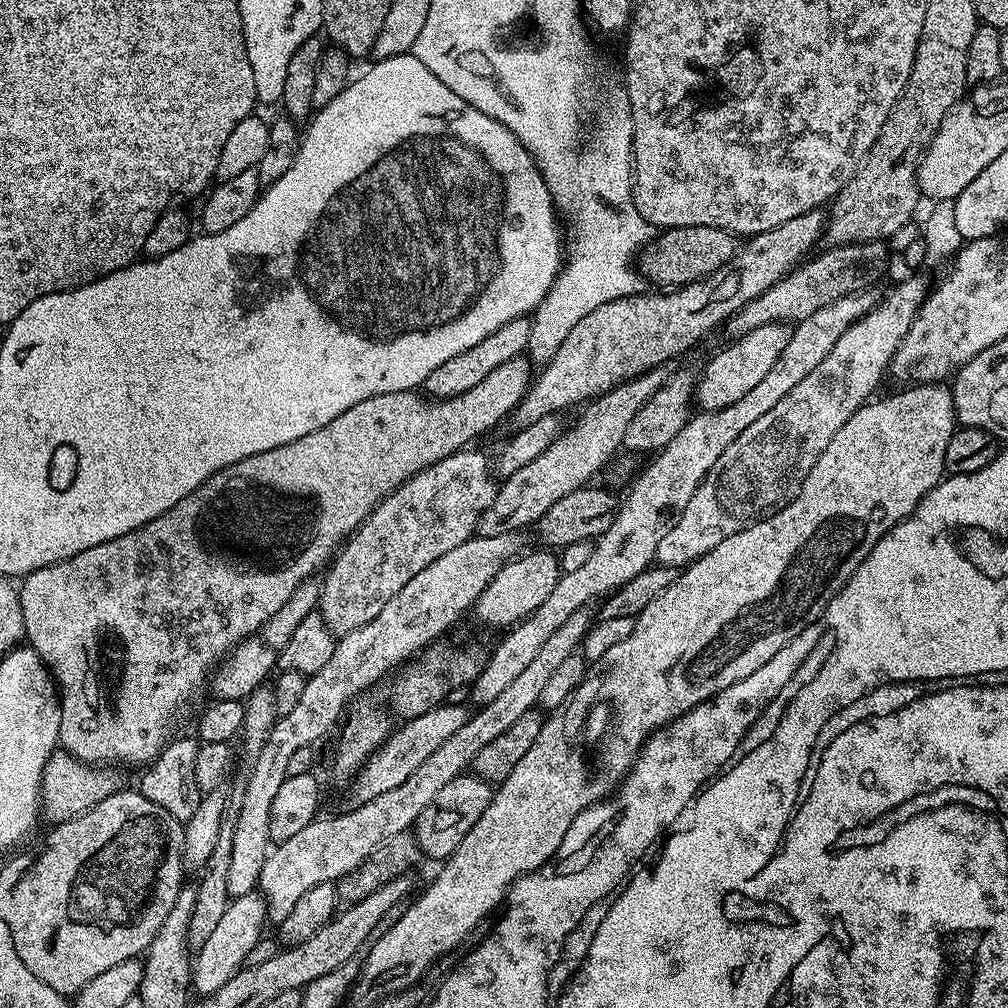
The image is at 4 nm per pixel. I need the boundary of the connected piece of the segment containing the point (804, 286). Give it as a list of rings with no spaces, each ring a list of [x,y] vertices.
[[[867,240],[861,244],[828,246],[825,247],[825,252],[817,251],[811,258],[805,259],[803,263],[793,268],[787,276],[774,282],[770,290],[758,294],[758,298],[749,301],[729,317],[726,321],[729,337],[745,336],[750,334],[750,330],[758,330],[758,326],[805,320],[816,310],[822,310],[822,306],[838,302],[838,298],[871,289],[873,287],[871,284],[884,272],[884,259],[888,256],[888,246],[882,240]]]

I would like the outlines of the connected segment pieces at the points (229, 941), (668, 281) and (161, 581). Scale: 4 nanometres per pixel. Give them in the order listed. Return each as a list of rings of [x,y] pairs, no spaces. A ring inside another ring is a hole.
[[[257,891],[235,897],[229,901],[221,921],[214,926],[213,933],[206,938],[203,946],[197,949],[192,969],[192,988],[197,995],[205,996],[216,993],[230,980],[243,965],[246,954],[263,937],[264,924],[267,923],[267,908],[263,897]],[[264,923],[264,924],[263,924]],[[197,956],[197,957],[196,957]]]
[[[682,226],[661,231],[648,241],[642,249],[642,276],[645,281],[653,280],[656,284],[665,284],[665,289],[672,290],[677,286],[706,279],[724,263],[730,262],[738,249],[737,237],[726,230],[714,226]]]
[[[524,356],[510,358],[510,362],[502,362],[502,366],[496,367],[488,377],[482,378],[478,386],[473,386],[472,389],[466,390],[466,394],[458,394],[449,400],[425,398],[416,390],[378,394],[374,398],[366,398],[358,402],[358,406],[350,406],[350,410],[342,410],[338,418],[326,422],[326,426],[318,426],[318,430],[312,431],[311,434],[302,434],[302,438],[294,438],[294,442],[274,446],[274,450],[247,456],[218,470],[210,478],[201,480],[193,492],[186,494],[186,498],[182,498],[182,502],[170,506],[166,514],[146,522],[146,526],[138,530],[130,530],[130,534],[110,538],[110,542],[102,542],[102,546],[88,546],[86,550],[62,562],[42,566],[31,572],[29,576],[23,577],[18,591],[24,619],[24,634],[27,643],[38,653],[53,681],[58,685],[59,747],[81,760],[83,764],[93,766],[117,766],[116,764],[147,766],[151,764],[170,739],[168,727],[171,726],[172,719],[199,694],[203,684],[205,687],[210,673],[219,665],[220,661],[236,645],[248,639],[249,636],[257,635],[264,627],[264,623],[274,614],[278,614],[278,610],[282,610],[286,602],[290,602],[296,587],[304,580],[313,579],[335,557],[338,549],[359,528],[360,523],[398,485],[409,480],[414,473],[429,468],[434,462],[452,456],[455,452],[465,451],[471,445],[468,444],[471,440],[486,435],[491,428],[502,423],[511,412],[513,415],[519,409],[520,401],[524,393],[528,391],[530,381],[533,379],[534,368],[532,370],[531,367],[533,368],[533,365]]]

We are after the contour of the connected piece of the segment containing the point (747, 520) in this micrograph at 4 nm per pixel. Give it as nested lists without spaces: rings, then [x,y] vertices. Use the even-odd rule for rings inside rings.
[[[912,274],[909,280],[904,280],[885,300],[881,299],[876,307],[859,316],[852,325],[834,342],[834,347],[774,410],[769,410],[767,414],[762,414],[754,426],[749,426],[726,446],[722,458],[714,462],[714,466],[706,474],[706,478],[694,490],[694,498],[686,502],[684,508],[679,509],[678,517],[680,521],[673,523],[662,534],[662,542],[658,542],[655,563],[657,565],[683,570],[692,563],[693,560],[700,559],[718,542],[722,542],[727,536],[732,536],[738,530],[746,530],[752,524],[772,516],[778,510],[782,510],[793,498],[802,490],[804,479],[810,474],[814,462],[830,446],[830,438],[842,430],[842,426],[851,416],[856,413],[863,404],[869,403],[872,391],[880,384],[880,379],[886,376],[895,356],[902,338],[906,336],[906,330],[910,328],[910,322],[914,320],[930,284],[927,284],[922,277]]]

